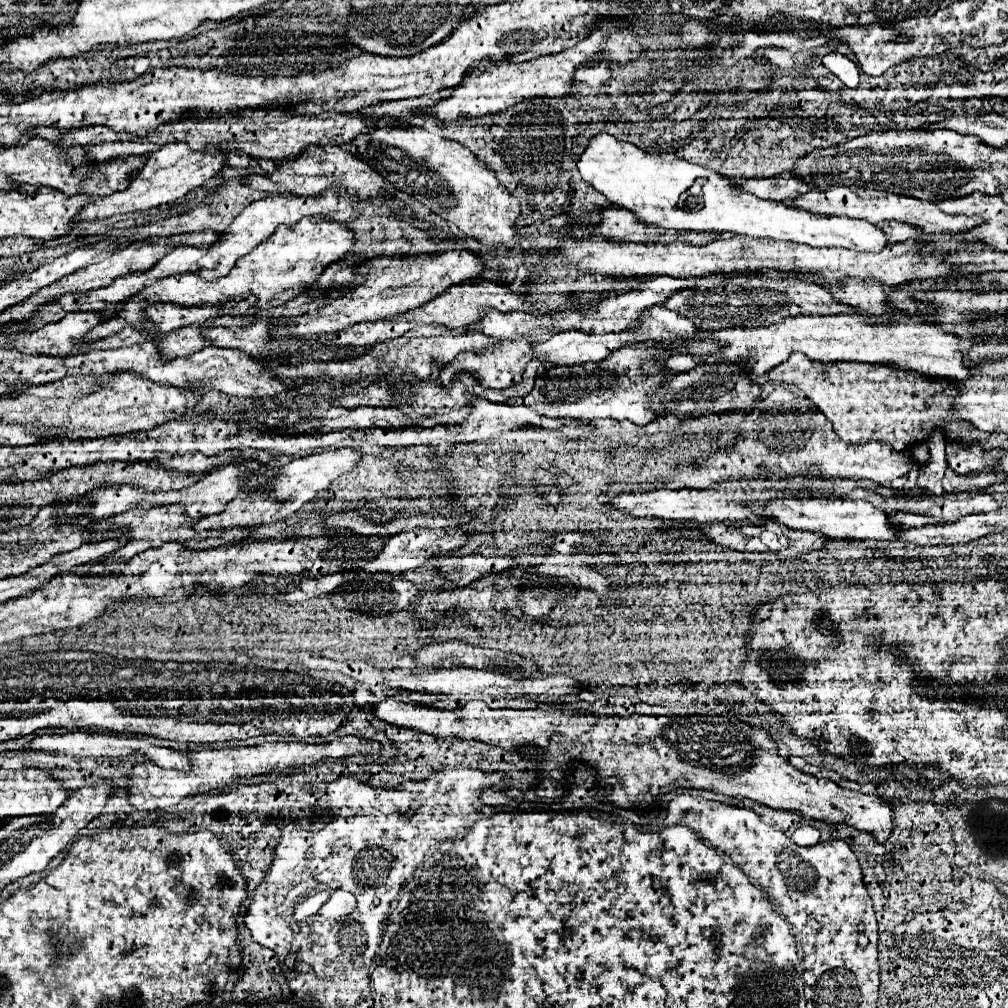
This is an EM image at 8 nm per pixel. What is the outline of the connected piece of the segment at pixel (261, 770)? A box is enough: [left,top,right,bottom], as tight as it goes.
[127,741,299,811]

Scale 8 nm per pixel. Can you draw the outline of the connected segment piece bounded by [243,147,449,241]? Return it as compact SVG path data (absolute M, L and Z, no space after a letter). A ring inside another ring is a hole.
M327 147L327 151L307 151L307 155L301 155L299 159L293 159L289 163L283 163L281 167L277 167L273 173L269 175L249 175L243 179L243 183L247 183L253 189L265 191L265 193L273 193L273 195L283 195L283 193L295 193L301 197L317 197L321 193L325 193L331 187L343 187L349 195L359 197L361 201L373 201L375 197L381 197L385 205L389 205L389 213L395 219L407 221L417 225L417 229L429 231L433 235L435 241L445 241L449 237L445 237L443 233L437 231L437 227L433 227L431 223L419 221L415 219L415 213L409 205L403 205L401 201L395 199L397 189L393 185L389 185L375 169L371 169L367 163L363 163L361 159L355 159L351 153L347 153L343 147Z

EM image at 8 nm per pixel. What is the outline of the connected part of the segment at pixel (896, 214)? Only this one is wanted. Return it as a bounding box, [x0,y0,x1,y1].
[791,187,983,233]

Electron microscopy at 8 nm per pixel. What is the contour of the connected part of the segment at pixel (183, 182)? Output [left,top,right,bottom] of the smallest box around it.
[75,143,227,223]

